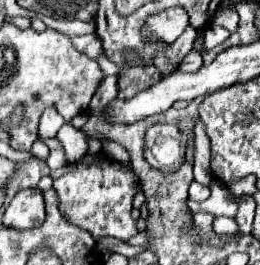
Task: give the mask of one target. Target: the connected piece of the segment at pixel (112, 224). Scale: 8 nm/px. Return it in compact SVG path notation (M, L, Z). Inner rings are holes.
M105 160L103 166L87 166L75 168L69 174L57 178L53 188L59 194L61 210L69 222L89 230L93 238L99 236L115 236L121 240L129 240L138 233L136 220L131 218L131 200L135 194L135 184L139 178L133 172L127 172L125 166Z

